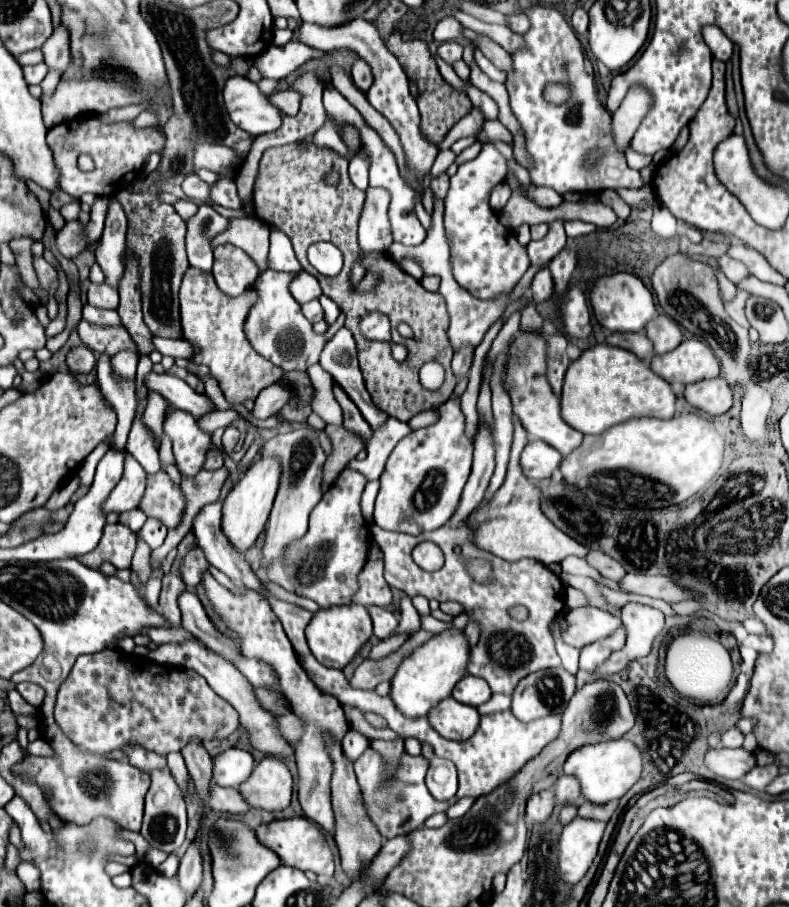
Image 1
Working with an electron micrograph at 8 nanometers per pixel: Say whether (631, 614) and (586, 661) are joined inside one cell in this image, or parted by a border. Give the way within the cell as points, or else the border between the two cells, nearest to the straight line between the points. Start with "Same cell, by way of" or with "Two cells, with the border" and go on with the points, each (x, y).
Two cells, with the border (593, 674), (593, 671), (600, 664), (603, 664), (614, 652), (621, 650), (625, 646), (627, 632), (625, 626), (622, 625)

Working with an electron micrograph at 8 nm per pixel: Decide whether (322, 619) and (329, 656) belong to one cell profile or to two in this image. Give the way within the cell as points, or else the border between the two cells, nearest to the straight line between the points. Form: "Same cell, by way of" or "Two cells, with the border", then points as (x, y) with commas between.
Same cell, by way of (328, 638)

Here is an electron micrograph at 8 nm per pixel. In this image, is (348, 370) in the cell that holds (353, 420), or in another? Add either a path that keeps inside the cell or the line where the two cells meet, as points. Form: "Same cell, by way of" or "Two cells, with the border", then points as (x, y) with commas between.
Two cells, with the border (333, 381), (336, 381), (339, 387), (343, 388), (343, 391), (356, 404), (366, 422), (373, 429)

